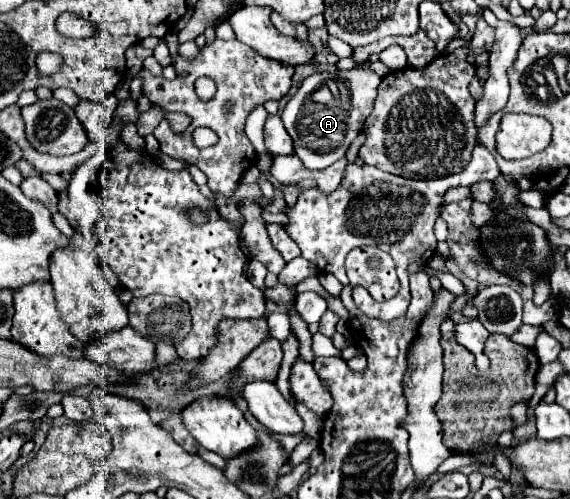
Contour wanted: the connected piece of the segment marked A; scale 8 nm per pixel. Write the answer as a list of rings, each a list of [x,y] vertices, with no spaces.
[[[354,68],[318,72],[300,84],[298,92],[288,100],[280,118],[294,140],[296,156],[308,170],[324,170],[346,154],[352,140],[360,134],[362,124],[372,112],[376,88],[380,82],[382,78],[372,70]]]

